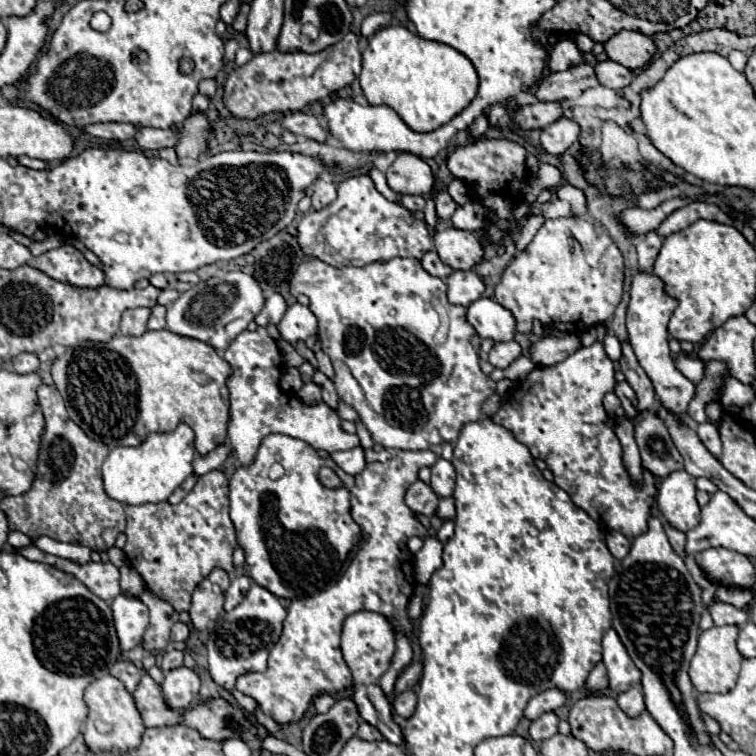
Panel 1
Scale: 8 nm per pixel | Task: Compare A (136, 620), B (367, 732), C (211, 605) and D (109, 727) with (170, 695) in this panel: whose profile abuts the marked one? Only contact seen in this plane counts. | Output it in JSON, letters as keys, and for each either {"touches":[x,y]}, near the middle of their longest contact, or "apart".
{"A":"apart","B":"apart","C":"apart","D":"apart"}

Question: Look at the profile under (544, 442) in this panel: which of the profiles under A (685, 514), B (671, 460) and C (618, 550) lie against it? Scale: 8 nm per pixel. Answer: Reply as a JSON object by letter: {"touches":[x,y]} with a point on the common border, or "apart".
{"A":{"touches":[656,494]},"B":{"touches":[651,474]},"C":{"touches":[619,532]}}

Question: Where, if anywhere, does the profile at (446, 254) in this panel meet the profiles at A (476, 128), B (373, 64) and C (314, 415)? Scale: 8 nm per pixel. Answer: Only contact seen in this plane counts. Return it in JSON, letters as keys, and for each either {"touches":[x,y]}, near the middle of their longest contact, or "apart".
{"A":"apart","B":"apart","C":"apart"}

